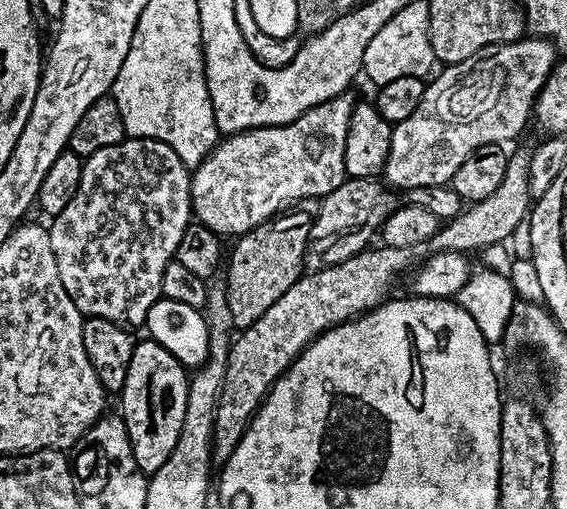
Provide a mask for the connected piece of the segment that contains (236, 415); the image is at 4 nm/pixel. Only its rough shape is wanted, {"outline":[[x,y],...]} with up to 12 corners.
{"outline":[[529,150],[429,243],[303,274],[231,342],[214,414],[224,465],[274,382],[329,327],[387,302],[436,251],[506,243],[532,210]]}

